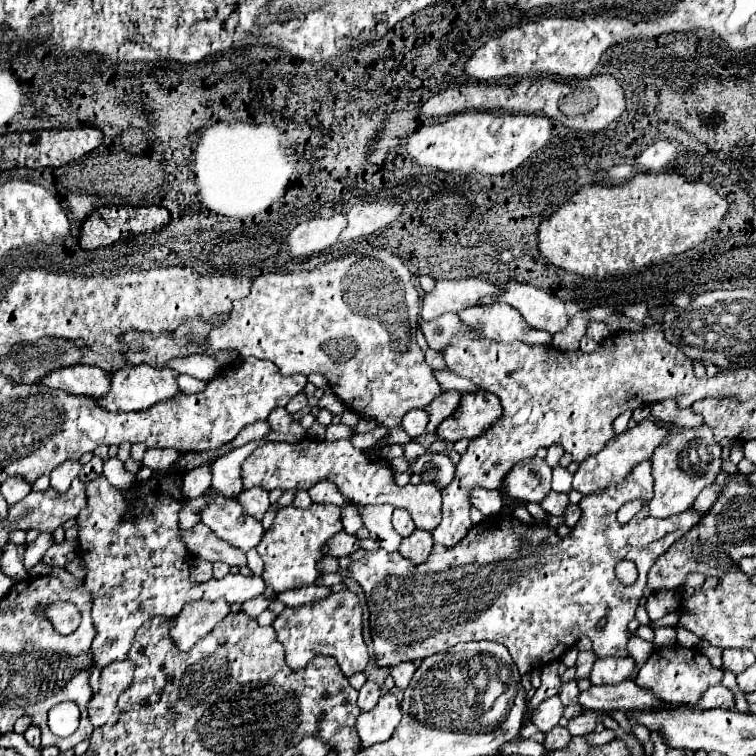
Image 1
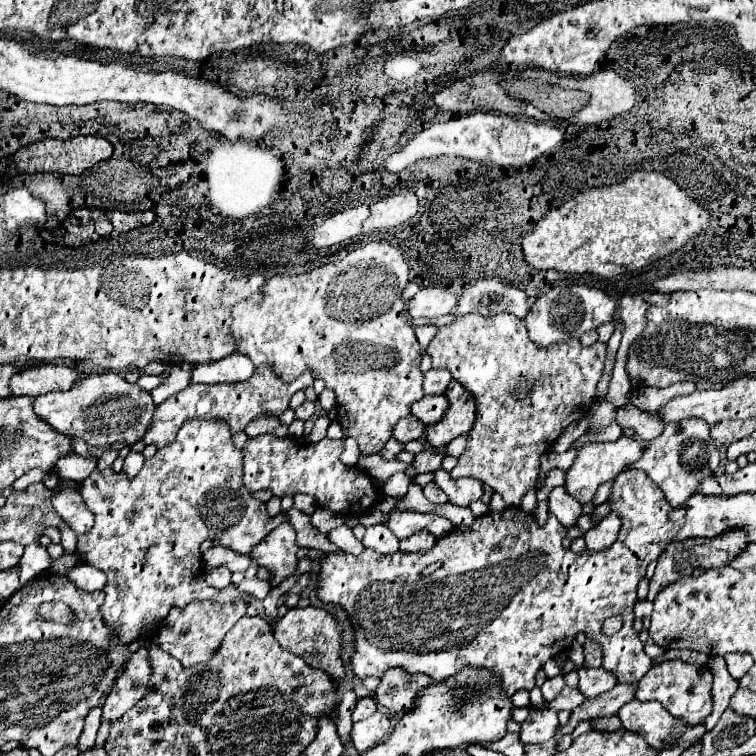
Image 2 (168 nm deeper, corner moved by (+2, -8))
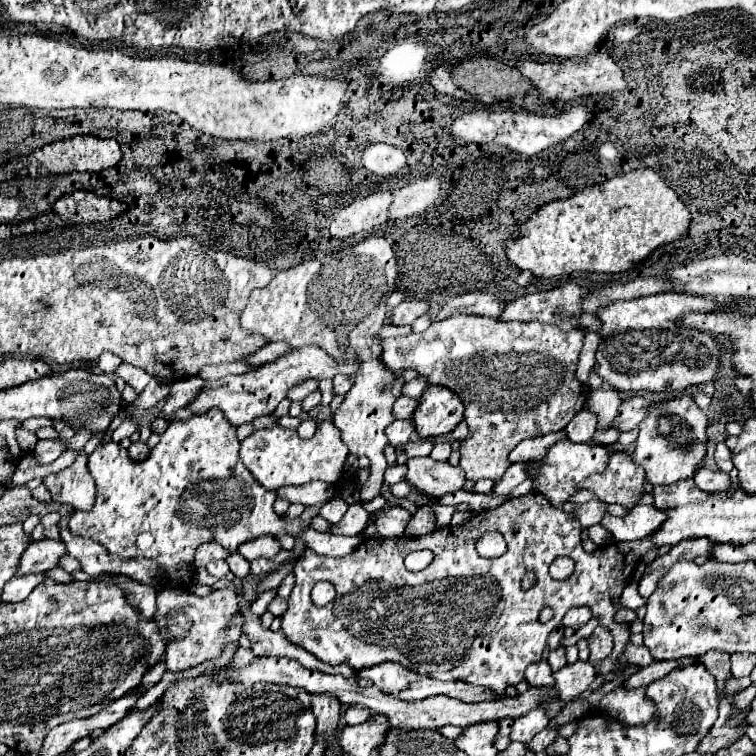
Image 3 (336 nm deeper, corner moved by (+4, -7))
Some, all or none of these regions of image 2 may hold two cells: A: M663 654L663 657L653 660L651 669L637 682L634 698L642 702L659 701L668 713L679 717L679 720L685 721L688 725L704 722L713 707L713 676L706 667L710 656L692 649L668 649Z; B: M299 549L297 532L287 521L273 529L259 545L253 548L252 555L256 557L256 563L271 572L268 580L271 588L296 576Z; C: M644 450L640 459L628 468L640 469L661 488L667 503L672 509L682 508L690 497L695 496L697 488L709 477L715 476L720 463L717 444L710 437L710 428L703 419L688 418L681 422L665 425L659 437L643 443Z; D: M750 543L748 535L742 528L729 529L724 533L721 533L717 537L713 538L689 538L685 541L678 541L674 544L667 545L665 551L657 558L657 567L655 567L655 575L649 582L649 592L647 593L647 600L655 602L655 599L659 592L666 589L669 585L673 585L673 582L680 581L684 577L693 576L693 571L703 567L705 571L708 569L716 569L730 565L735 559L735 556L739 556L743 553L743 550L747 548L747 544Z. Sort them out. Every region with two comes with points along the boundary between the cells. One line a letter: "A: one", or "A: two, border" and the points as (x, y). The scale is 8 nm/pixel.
A: two, border (653, 665), (673, 658), (705, 665)
B: one
C: one
D: one

